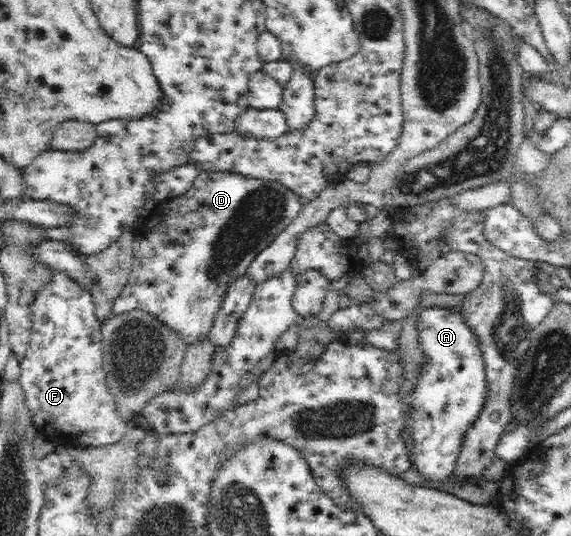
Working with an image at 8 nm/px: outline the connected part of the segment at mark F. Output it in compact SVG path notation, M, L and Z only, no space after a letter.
M55 271L53 277L34 293L31 308L32 327L30 346L20 362L20 378L25 403L33 418L38 435L42 434L55 446L71 448L80 445L106 446L118 442L127 431L127 421L121 417L115 396L107 385L103 367L102 325L95 316L91 292L85 290L63 271Z

